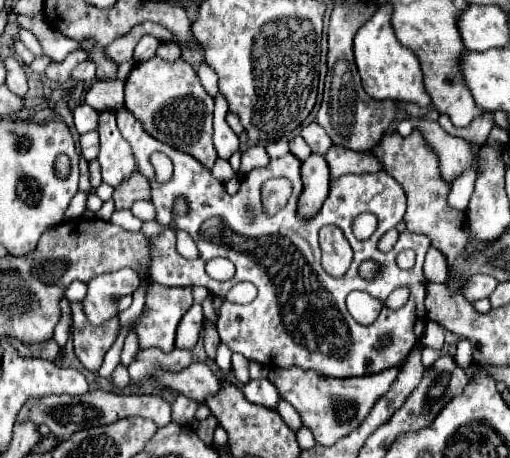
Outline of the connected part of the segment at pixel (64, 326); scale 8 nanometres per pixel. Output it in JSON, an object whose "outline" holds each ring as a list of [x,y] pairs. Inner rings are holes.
{"outline":[[[63,296],[61,300],[61,322],[55,326],[55,332],[53,332],[53,338],[55,342],[65,348],[67,340],[69,340],[69,328],[71,328],[71,310],[69,310],[69,300]]]}

